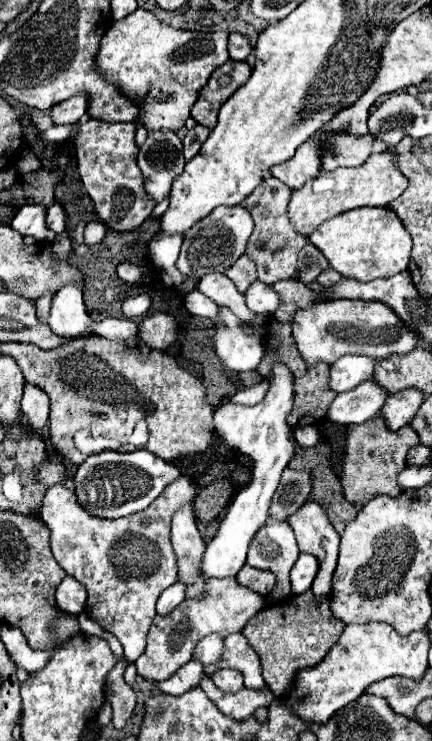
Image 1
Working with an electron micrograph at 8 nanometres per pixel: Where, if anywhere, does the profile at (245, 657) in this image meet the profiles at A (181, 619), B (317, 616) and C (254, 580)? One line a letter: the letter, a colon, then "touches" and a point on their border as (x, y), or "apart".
A: touches (232, 633)
B: touches (257, 655)
C: apart

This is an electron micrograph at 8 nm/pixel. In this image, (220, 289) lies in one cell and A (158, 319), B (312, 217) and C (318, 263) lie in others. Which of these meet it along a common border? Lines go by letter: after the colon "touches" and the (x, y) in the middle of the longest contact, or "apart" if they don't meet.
A: apart
B: apart
C: apart

